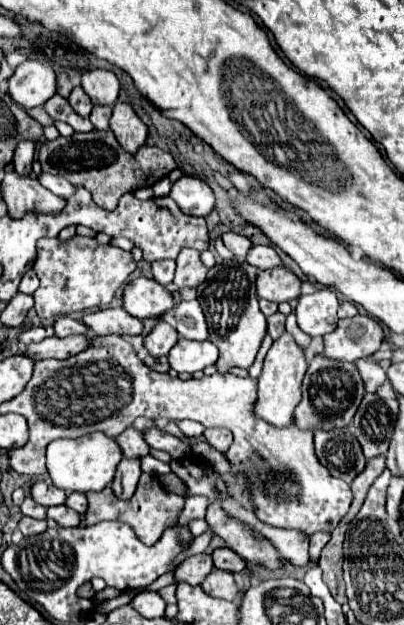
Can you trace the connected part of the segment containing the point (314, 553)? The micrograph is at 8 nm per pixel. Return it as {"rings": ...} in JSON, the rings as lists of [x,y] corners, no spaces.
{"rings":[[[316,532],[314,536],[310,536],[310,558],[312,560],[318,560],[320,550],[328,544],[328,540],[330,540],[330,534],[326,532]]]}

